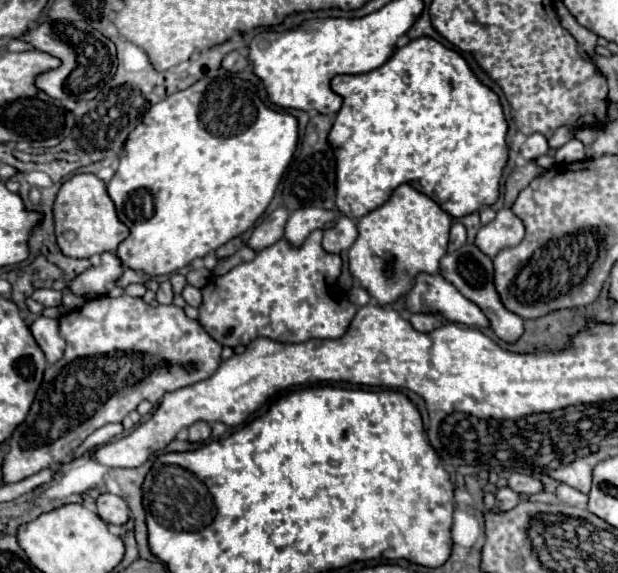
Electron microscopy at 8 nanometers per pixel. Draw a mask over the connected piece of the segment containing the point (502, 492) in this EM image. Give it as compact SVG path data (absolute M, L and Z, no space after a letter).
M500 488L496 494L496 508L502 512L508 512L520 504L520 494L516 494L512 488Z

